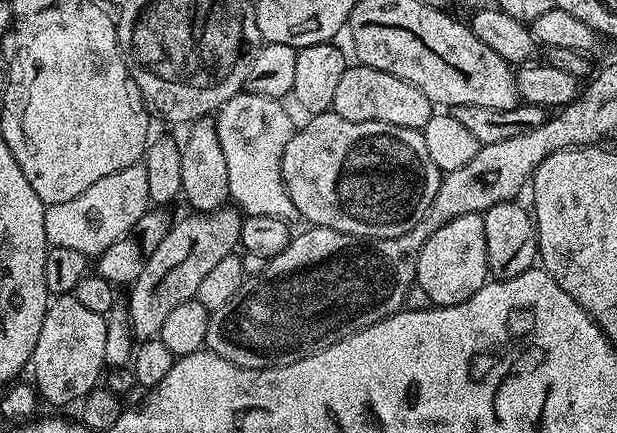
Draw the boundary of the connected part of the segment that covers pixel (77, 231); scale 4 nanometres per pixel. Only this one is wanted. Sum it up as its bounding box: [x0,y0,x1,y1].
[44,163,148,258]

